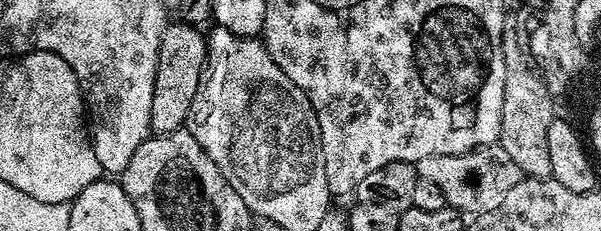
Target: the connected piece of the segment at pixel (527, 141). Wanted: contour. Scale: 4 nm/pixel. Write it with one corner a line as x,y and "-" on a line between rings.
512,18
505,19
502,30
502,54
506,66
506,90
502,94
502,130
498,141
518,162
521,173
525,177
533,176
539,180
551,177
550,166
550,126
557,119
558,112
552,105
554,95
547,88
540,72
534,67
529,53
526,51
525,41
520,41
520,32

